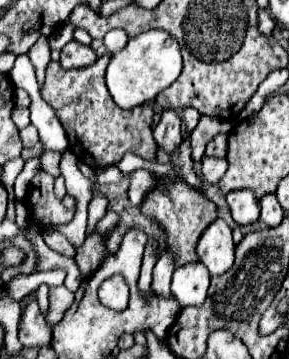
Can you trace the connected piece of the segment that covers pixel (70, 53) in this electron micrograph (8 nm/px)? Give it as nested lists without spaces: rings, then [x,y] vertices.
[[[71,40],[69,44],[65,44],[61,48],[61,58],[59,58],[59,64],[61,68],[65,70],[71,70],[71,68],[83,68],[83,66],[89,66],[97,60],[95,52],[91,46],[83,46],[83,44],[77,44],[75,40]]]

